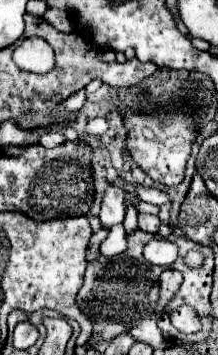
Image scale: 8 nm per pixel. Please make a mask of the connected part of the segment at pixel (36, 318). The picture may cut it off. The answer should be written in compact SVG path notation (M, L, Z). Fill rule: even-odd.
M39 309L37 313L33 313L33 315L29 315L29 319L31 319L31 323L43 333L43 319L45 317L57 317L57 313L55 311L49 311L49 309Z

